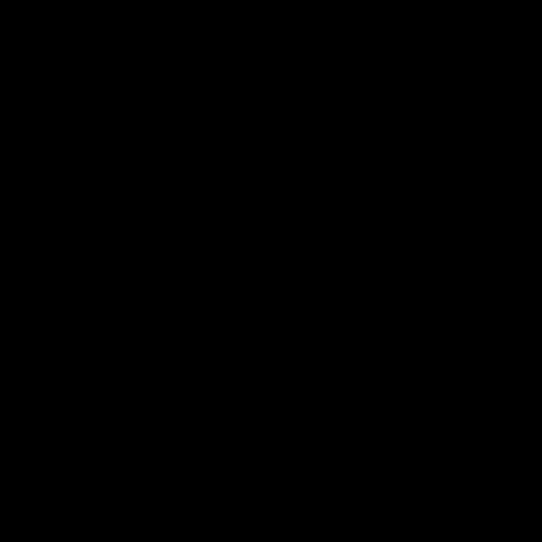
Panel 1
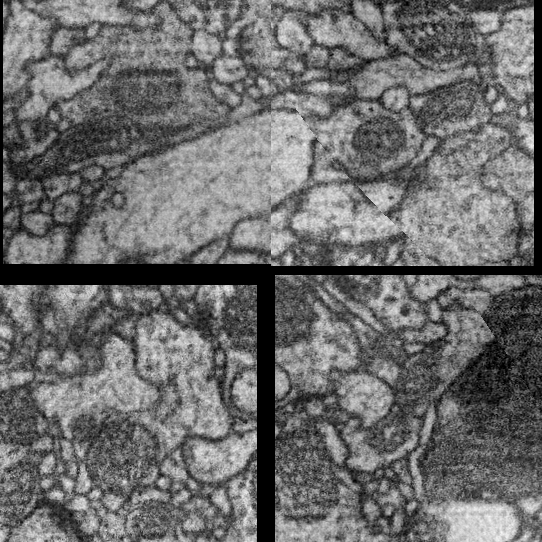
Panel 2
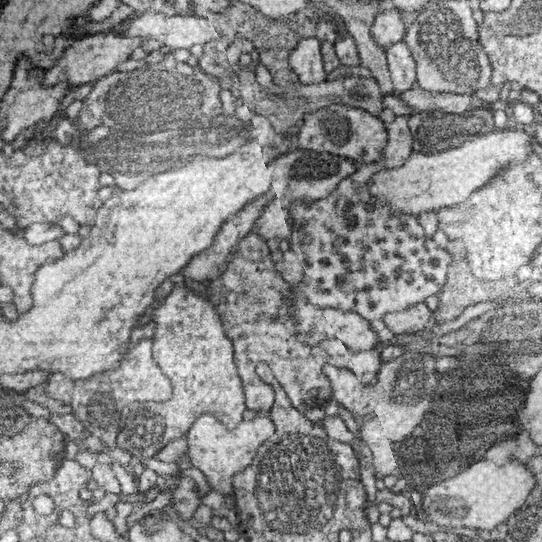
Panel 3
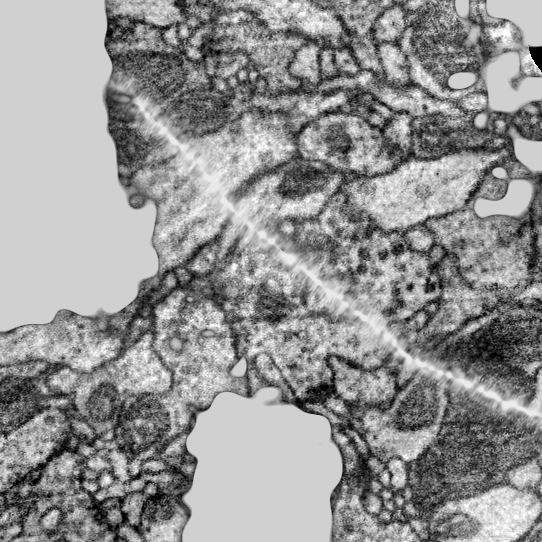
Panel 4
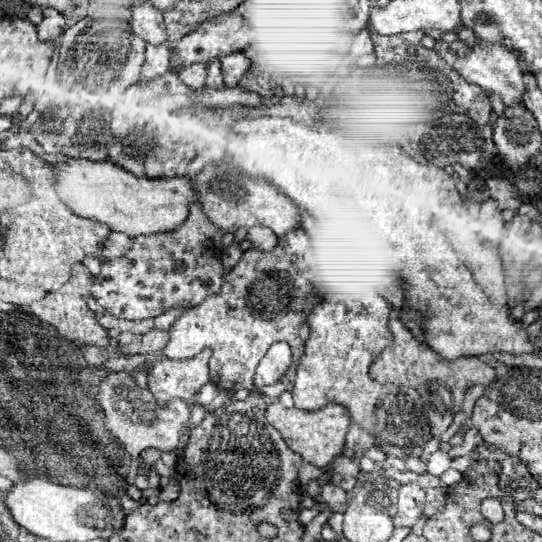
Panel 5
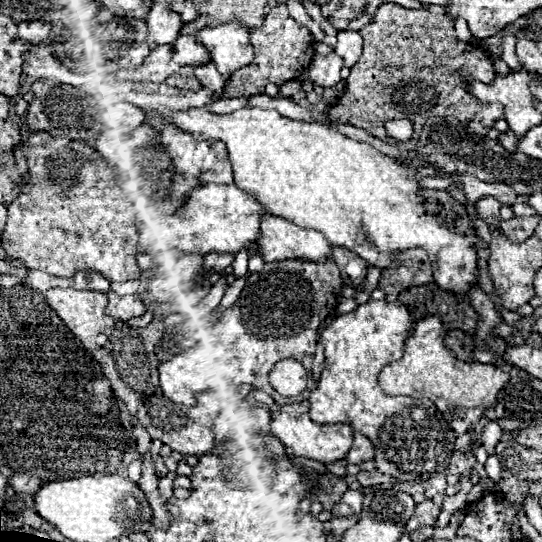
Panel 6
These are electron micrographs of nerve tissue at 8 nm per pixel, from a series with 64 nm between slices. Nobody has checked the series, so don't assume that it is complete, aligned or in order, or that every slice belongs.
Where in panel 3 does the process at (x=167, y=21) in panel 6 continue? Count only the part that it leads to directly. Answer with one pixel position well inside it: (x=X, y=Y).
(x=402, y=67)

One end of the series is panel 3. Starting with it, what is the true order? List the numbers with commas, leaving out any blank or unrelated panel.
3, 4, 5, 2, 6

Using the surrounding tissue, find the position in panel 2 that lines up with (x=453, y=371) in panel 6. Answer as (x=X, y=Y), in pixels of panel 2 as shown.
(x=84, y=387)

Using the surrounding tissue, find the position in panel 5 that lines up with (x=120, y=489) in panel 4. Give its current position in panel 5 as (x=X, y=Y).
(x=421, y=480)

